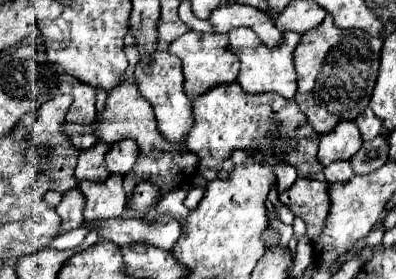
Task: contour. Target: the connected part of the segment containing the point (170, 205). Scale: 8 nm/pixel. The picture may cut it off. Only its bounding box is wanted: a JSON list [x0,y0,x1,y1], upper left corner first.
[152,187,190,220]

